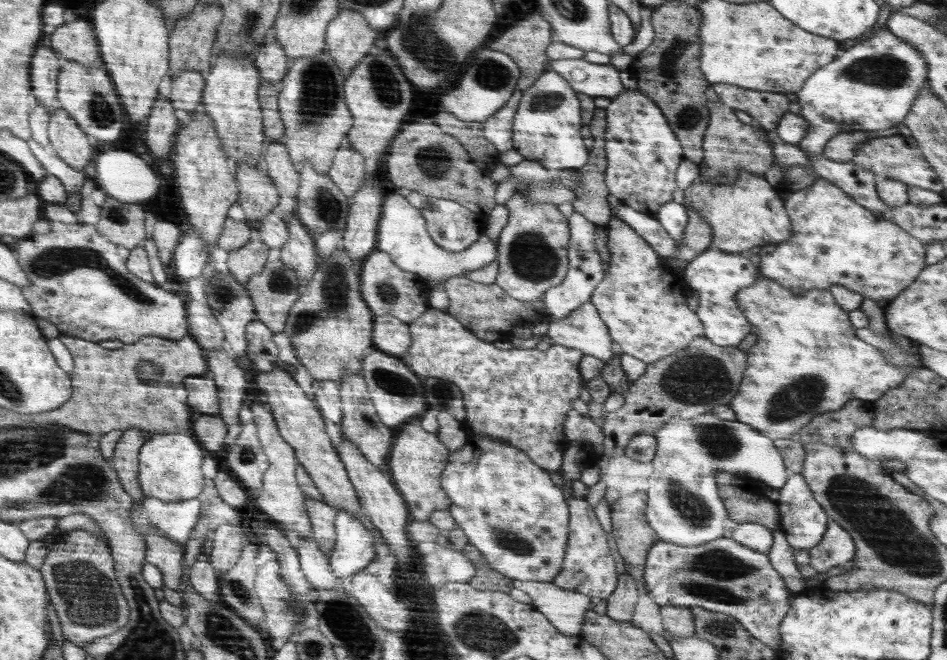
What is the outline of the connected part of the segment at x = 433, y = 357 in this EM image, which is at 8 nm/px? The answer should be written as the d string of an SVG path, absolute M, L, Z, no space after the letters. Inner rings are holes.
M432 308L425 310L416 321L410 322L409 330L412 332L412 344L408 352L399 358L420 377L445 378L461 389L465 407L468 409L468 418L463 422L467 433L474 431L480 435L490 435L490 439L523 450L543 470L550 473L561 471L565 450L568 448L562 430L564 421L568 412L573 410L573 403L580 399L580 389L585 383L580 369L583 357L581 350L557 344L551 344L545 351L536 347L531 349L513 347L510 350L503 350L497 348L494 343L478 338L450 313Z

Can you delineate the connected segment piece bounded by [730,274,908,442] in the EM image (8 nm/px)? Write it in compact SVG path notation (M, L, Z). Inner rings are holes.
M760 274L757 281L753 285L748 285L745 289L740 289L737 292L737 303L741 306L742 314L748 319L751 326L756 330L756 344L750 347L747 354L747 367L744 376L741 380L741 385L737 390L737 394L731 399L730 408L736 414L736 422L742 422L750 428L758 430L773 442L778 439L797 437L799 431L804 429L812 419L816 416L824 415L828 412L833 412L846 405L846 402L852 399L859 399L860 401L877 401L887 390L896 388L908 376L907 370L900 370L897 366L893 366L887 362L886 352L881 352L877 348L866 344L855 335L855 328L849 319L849 312L844 310L832 296L828 289L808 289L807 291L785 289L779 282L771 281L764 275Z

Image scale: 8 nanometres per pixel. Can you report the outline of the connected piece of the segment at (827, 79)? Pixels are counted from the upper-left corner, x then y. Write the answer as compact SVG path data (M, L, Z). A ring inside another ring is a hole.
M889 27L878 29L869 39L858 41L849 49L840 52L834 61L816 70L797 92L801 117L807 120L809 131L797 144L805 152L823 154L826 143L837 134L868 130L884 130L902 122L910 112L919 90L929 82L929 70L922 54L898 38Z

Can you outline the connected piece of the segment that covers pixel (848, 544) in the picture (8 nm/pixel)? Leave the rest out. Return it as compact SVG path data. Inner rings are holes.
M829 520L822 541L807 553L810 566L819 573L826 574L833 566L852 561L856 554L856 547L850 534L842 530L842 526L837 522Z

